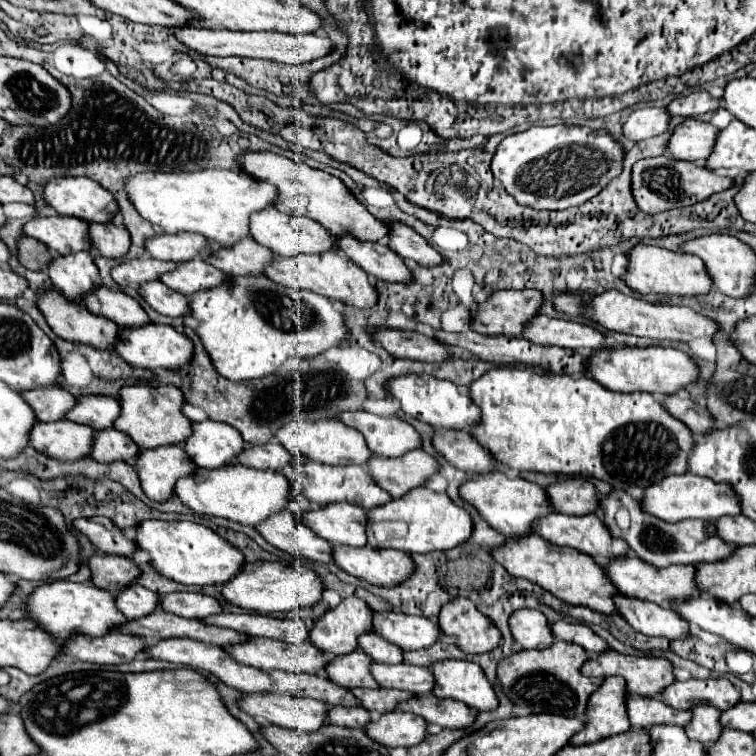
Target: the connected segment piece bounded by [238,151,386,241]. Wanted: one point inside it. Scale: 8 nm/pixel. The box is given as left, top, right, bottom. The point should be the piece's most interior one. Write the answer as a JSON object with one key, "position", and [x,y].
{"position":[305,191]}

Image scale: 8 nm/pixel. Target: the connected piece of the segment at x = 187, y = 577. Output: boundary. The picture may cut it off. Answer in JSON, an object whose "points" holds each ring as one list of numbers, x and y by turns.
{"points":[[144,521,136,527,136,543,150,553,160,575,184,585,224,585,244,567,246,559,216,531,194,521]]}

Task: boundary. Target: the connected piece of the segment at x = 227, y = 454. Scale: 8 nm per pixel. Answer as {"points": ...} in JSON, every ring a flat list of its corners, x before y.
{"points":[[218,421,192,423,192,435,184,443,184,451,194,459,198,467,216,469,232,463,244,449,244,441,234,427]]}

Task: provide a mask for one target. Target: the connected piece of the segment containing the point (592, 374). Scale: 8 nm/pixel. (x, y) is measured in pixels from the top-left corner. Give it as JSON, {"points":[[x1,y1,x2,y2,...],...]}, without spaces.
{"points":[[604,347,602,351,592,351,590,353,590,371,586,375,602,387,610,391,620,391,620,393,634,393,634,391,646,391,652,395,672,395,682,387,688,387,698,379,698,369,694,361,672,347]]}

